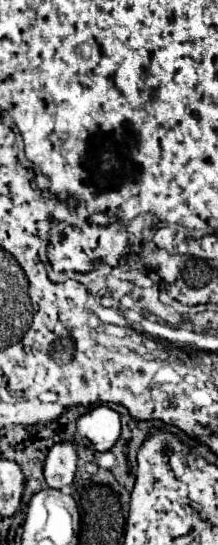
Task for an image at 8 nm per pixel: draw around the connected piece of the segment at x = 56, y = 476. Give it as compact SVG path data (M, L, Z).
M77 442L55 444L49 450L45 464L45 480L49 488L61 490L63 486L71 486L75 470L77 470Z

